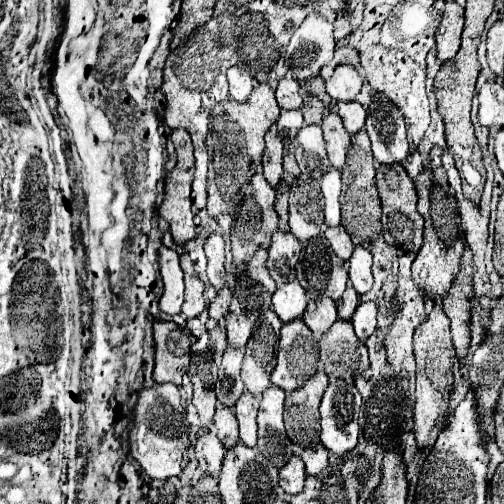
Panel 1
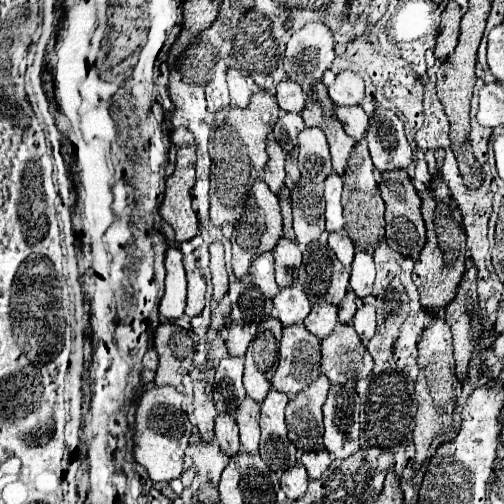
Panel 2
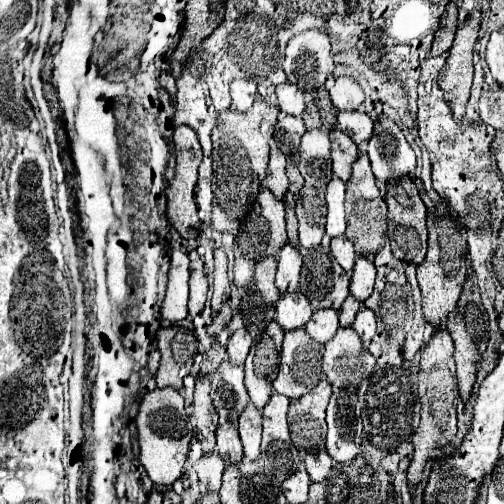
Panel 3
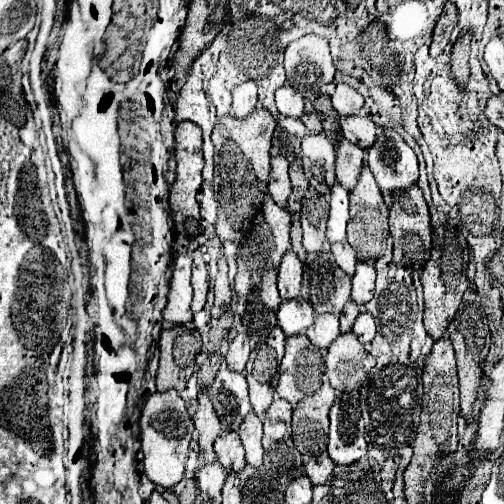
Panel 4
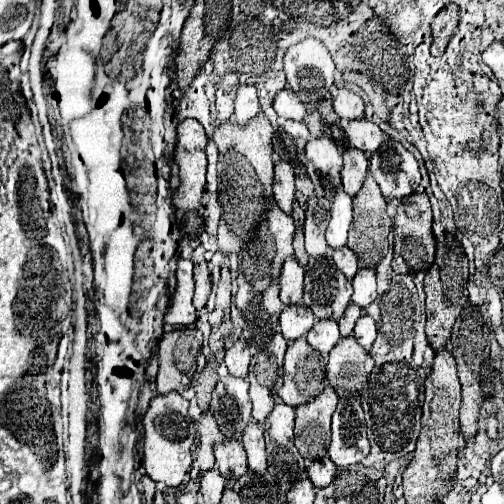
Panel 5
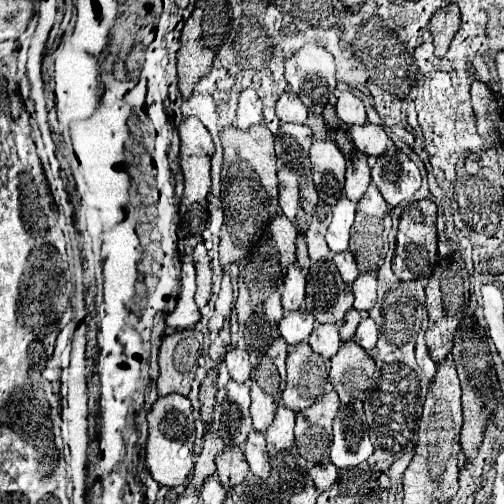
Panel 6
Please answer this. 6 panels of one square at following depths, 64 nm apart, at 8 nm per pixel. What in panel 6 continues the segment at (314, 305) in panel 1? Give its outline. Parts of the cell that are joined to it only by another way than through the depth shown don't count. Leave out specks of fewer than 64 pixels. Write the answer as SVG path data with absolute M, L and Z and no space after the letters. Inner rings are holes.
M318 324L314 328L312 336L310 336L310 346L324 360L330 360L338 352L338 348L340 348L338 326L334 326L334 324Z

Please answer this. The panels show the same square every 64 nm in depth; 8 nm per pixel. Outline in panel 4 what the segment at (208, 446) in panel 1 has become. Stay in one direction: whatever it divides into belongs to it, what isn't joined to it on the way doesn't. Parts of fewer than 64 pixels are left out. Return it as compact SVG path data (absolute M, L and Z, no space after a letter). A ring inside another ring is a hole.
M214 462L210 466L200 468L200 472L198 472L198 488L208 500L220 502L220 492L222 492L224 478L226 478L226 472L220 468L220 464Z

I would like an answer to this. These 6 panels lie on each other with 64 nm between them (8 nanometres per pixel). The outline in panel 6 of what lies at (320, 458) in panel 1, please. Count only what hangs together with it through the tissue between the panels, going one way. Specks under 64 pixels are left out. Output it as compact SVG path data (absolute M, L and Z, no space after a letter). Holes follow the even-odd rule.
M326 460L326 462L322 462L322 464L312 466L312 468L310 468L310 476L312 476L318 492L324 492L324 490L328 490L328 488L336 482L336 478L338 478L338 468L336 468L330 460Z

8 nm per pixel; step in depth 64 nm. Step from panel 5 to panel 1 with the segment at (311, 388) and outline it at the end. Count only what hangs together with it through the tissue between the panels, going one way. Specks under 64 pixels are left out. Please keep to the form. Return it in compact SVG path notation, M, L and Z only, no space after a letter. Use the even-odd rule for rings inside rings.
M302 320L282 324L276 368L270 376L272 384L286 394L300 388L318 370L318 340Z

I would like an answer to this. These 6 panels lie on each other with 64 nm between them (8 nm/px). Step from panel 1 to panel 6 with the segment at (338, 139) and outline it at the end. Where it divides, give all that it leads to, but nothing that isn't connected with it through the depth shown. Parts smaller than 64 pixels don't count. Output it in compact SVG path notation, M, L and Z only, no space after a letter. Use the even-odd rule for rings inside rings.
M354 152L354 156L350 156L346 164L346 198L358 202L368 190L368 184L370 184L370 166L366 162L366 156Z

